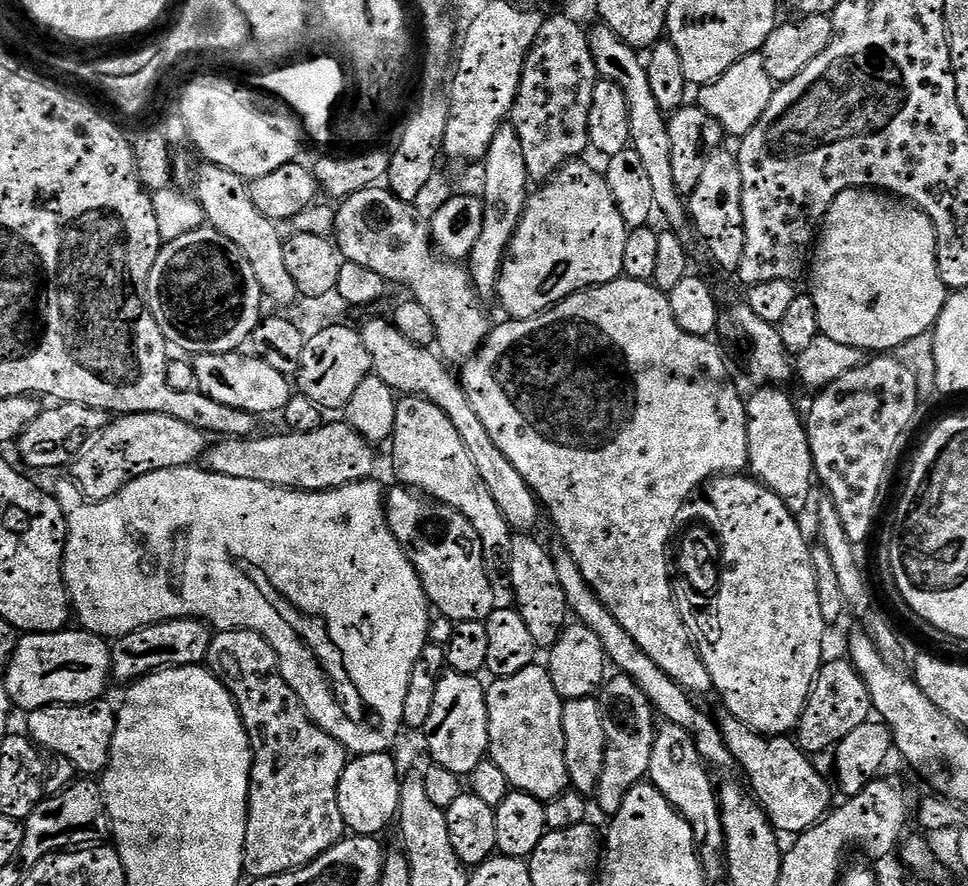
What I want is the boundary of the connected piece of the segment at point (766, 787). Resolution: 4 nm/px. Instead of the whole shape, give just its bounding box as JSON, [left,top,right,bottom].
[715,710,834,833]

